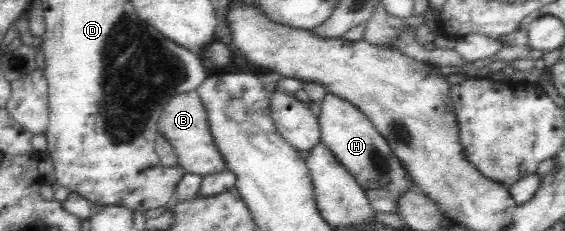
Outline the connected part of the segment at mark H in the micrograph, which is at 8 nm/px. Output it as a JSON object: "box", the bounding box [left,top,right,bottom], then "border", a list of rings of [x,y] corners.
{"box":[318,93,414,214],"border":[[[326,93],[326,96],[322,102],[322,112],[318,116],[320,141],[330,148],[338,161],[358,182],[375,214],[398,214],[400,195],[408,193],[410,185],[414,184],[410,174],[392,151],[388,140],[364,113],[331,93]]]}

